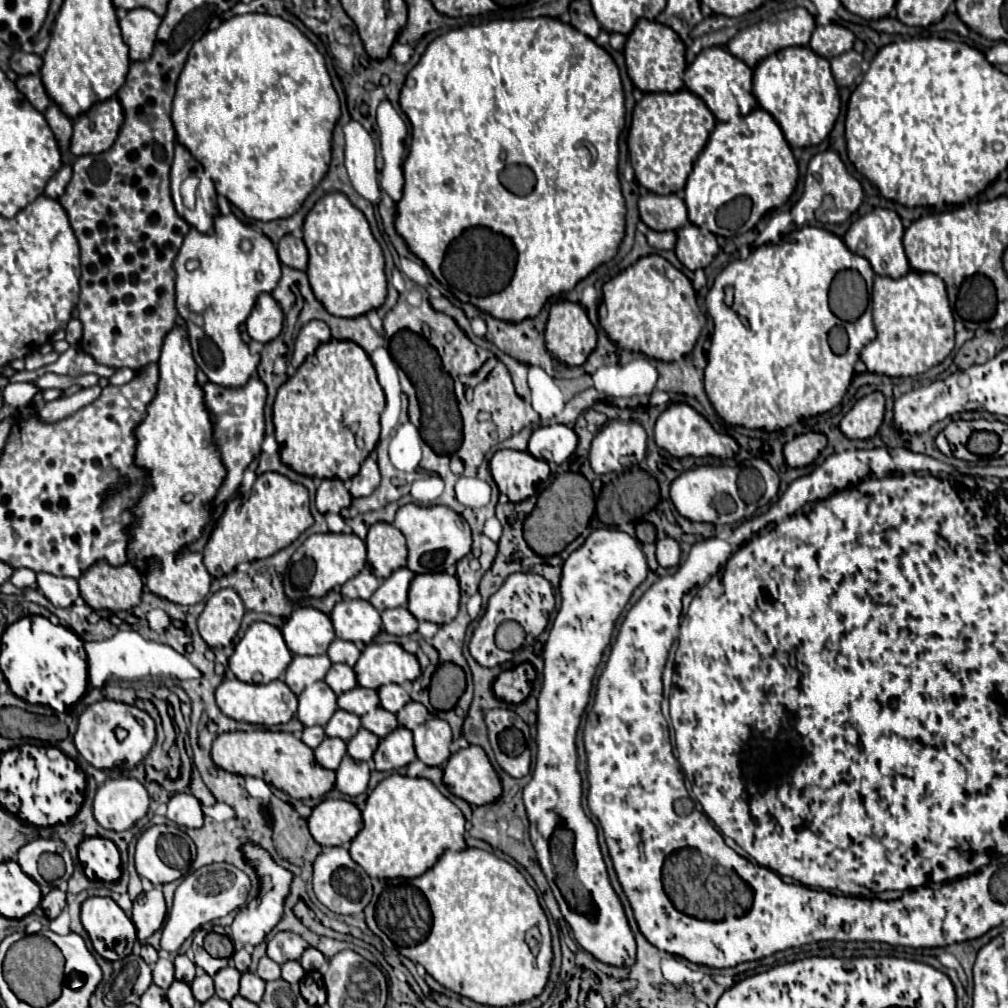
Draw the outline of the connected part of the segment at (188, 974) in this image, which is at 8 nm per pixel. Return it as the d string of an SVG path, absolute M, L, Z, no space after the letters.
M179 954L175 958L175 978L183 980L187 984L191 984L195 978L195 964L185 954Z

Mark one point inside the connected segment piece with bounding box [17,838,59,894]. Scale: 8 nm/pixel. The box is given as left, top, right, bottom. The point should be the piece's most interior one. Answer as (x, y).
(29, 855)

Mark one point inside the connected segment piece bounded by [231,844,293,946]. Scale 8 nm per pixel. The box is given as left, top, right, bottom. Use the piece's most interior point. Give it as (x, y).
(253, 922)

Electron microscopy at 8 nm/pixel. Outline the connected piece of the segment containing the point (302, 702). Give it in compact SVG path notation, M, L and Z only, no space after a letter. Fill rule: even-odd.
M313 682L299 694L297 718L305 726L325 726L337 710L337 696L325 682Z

